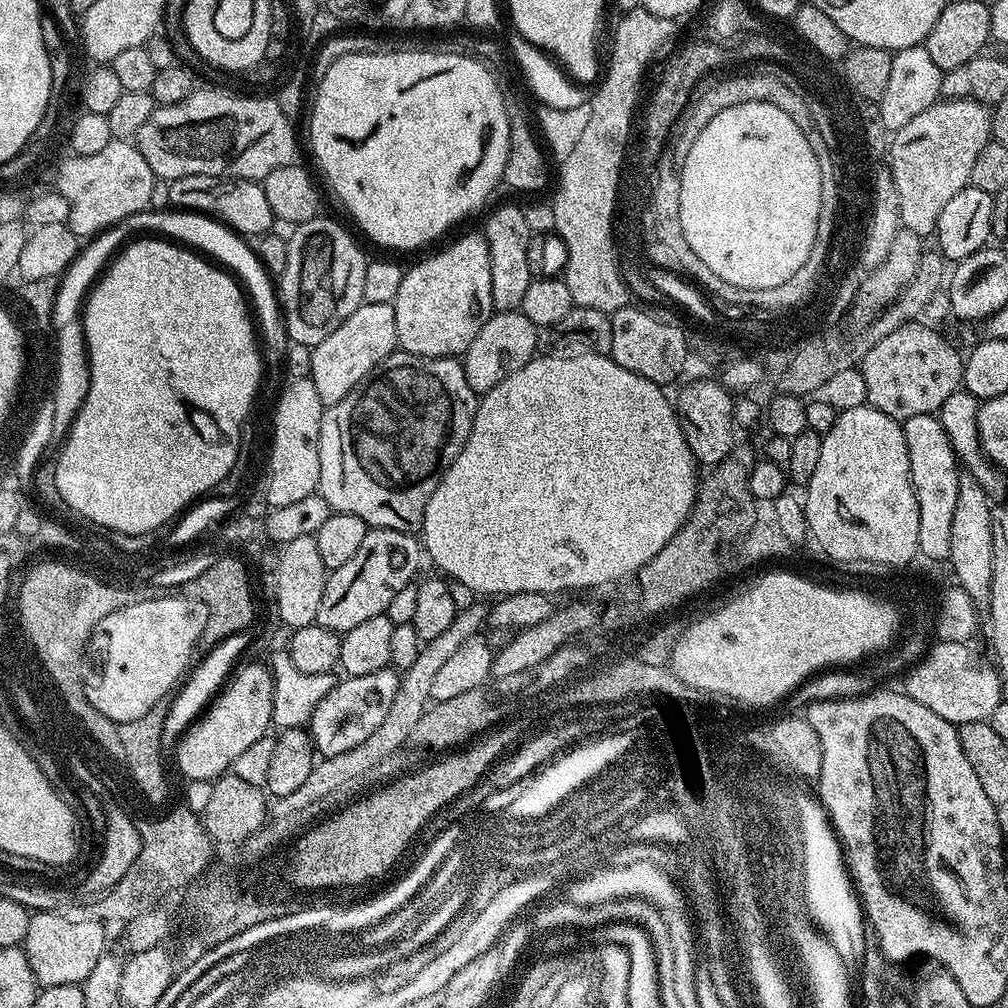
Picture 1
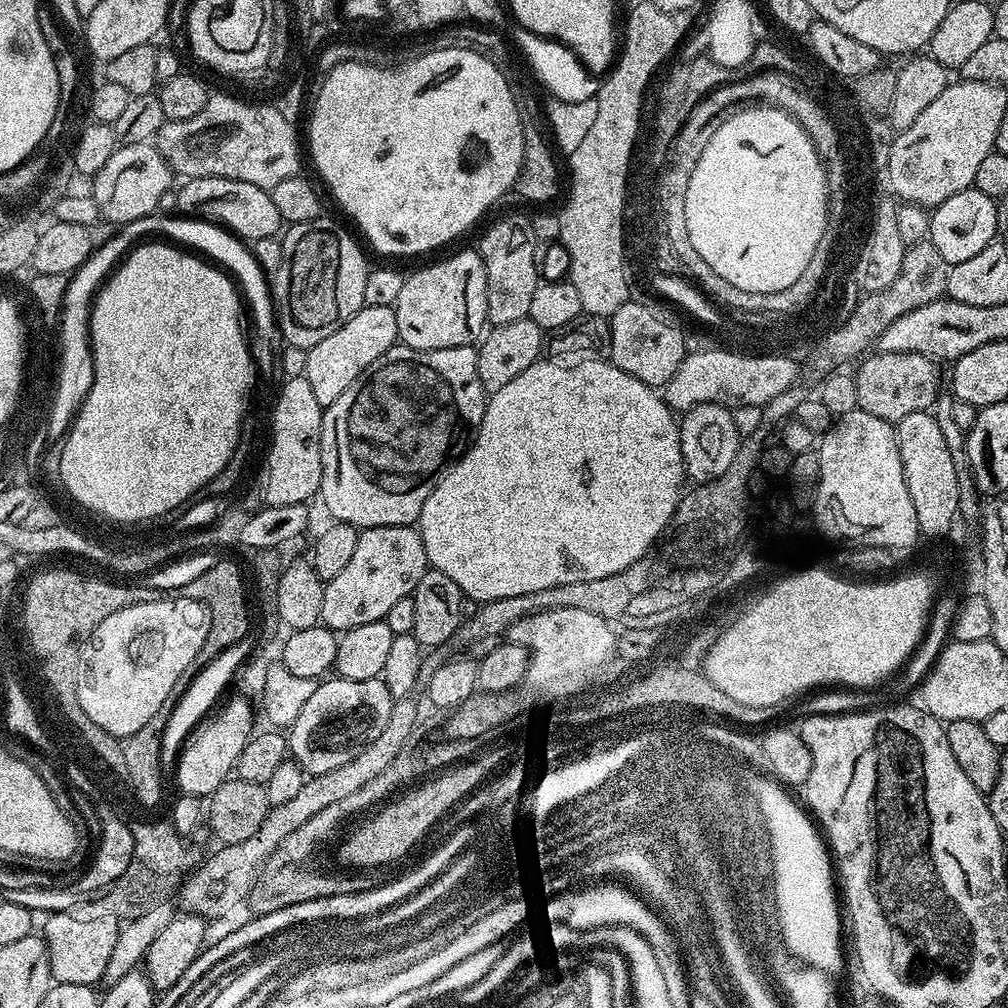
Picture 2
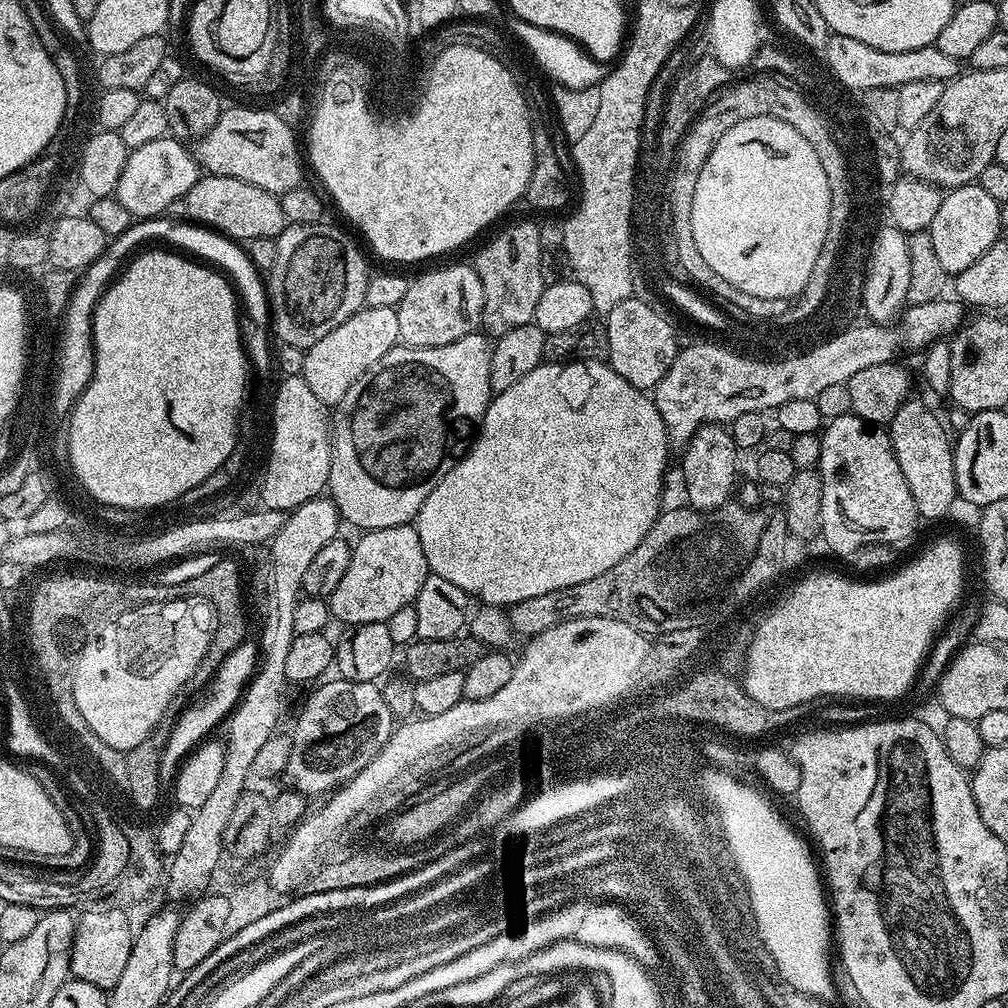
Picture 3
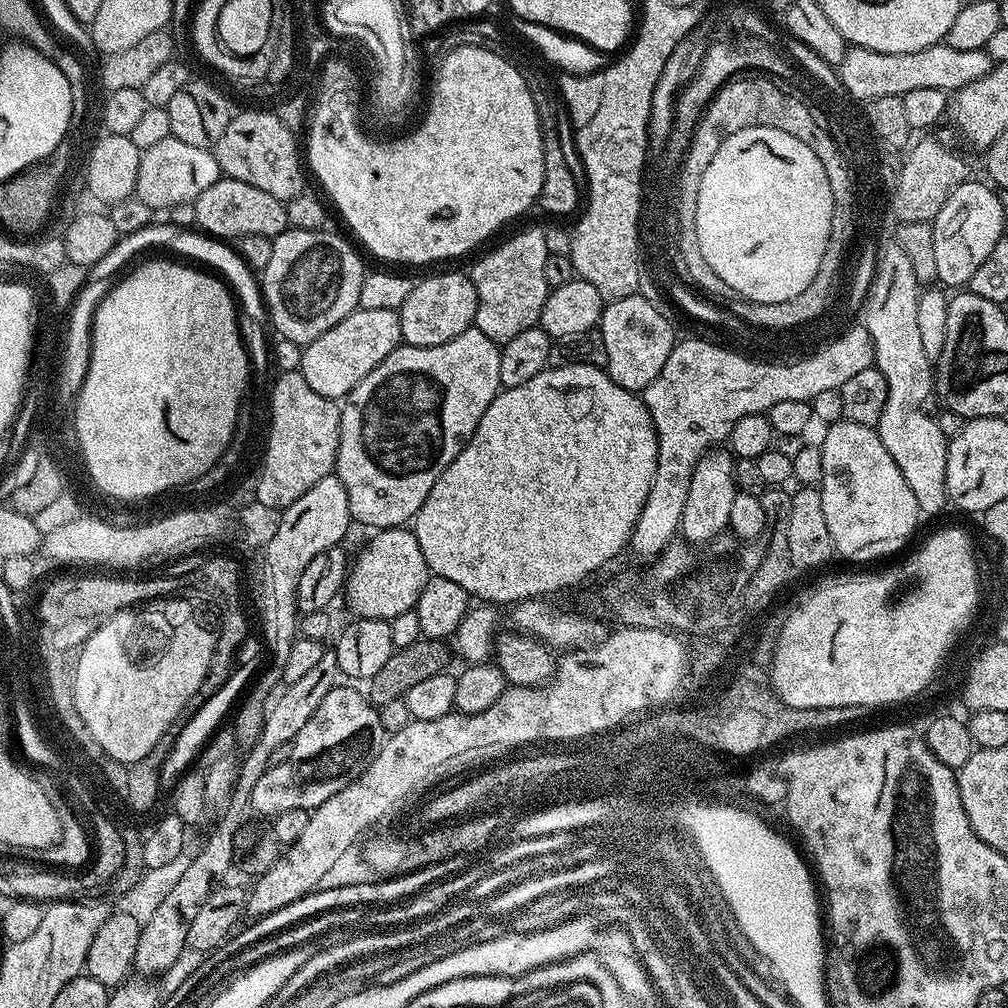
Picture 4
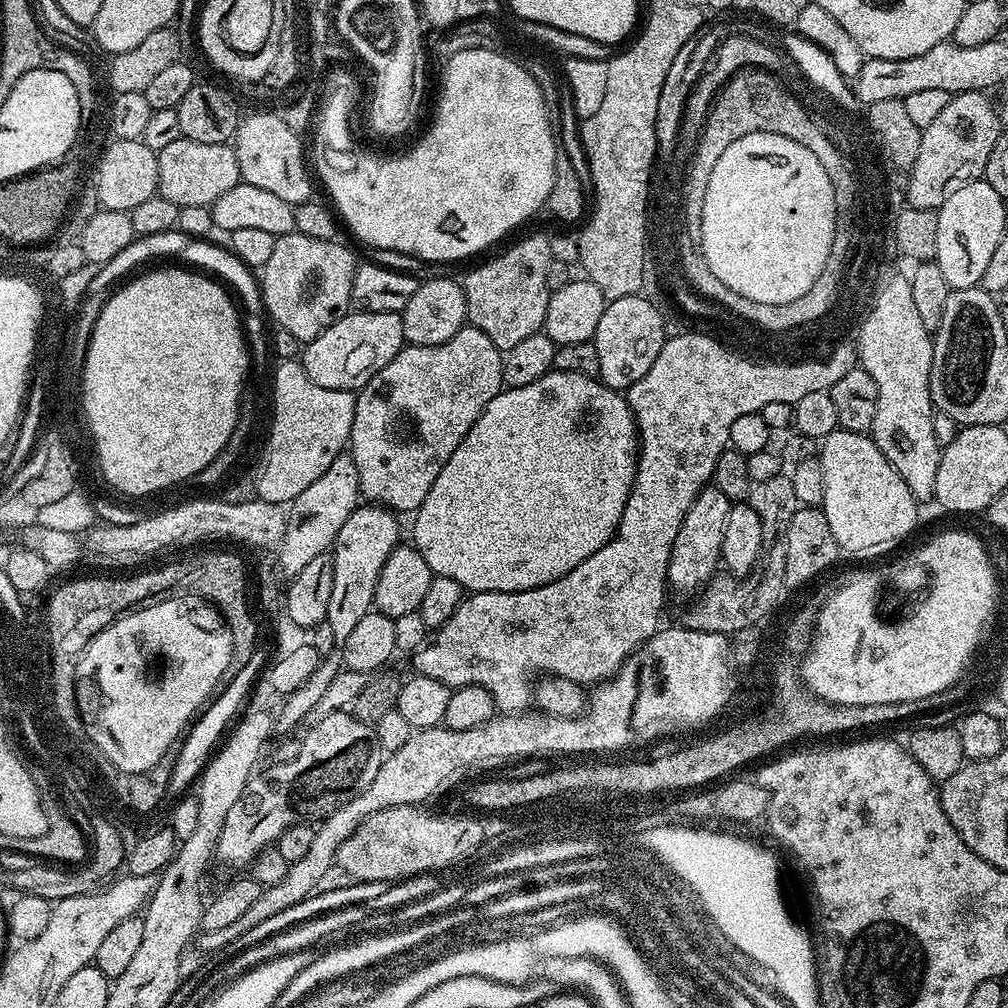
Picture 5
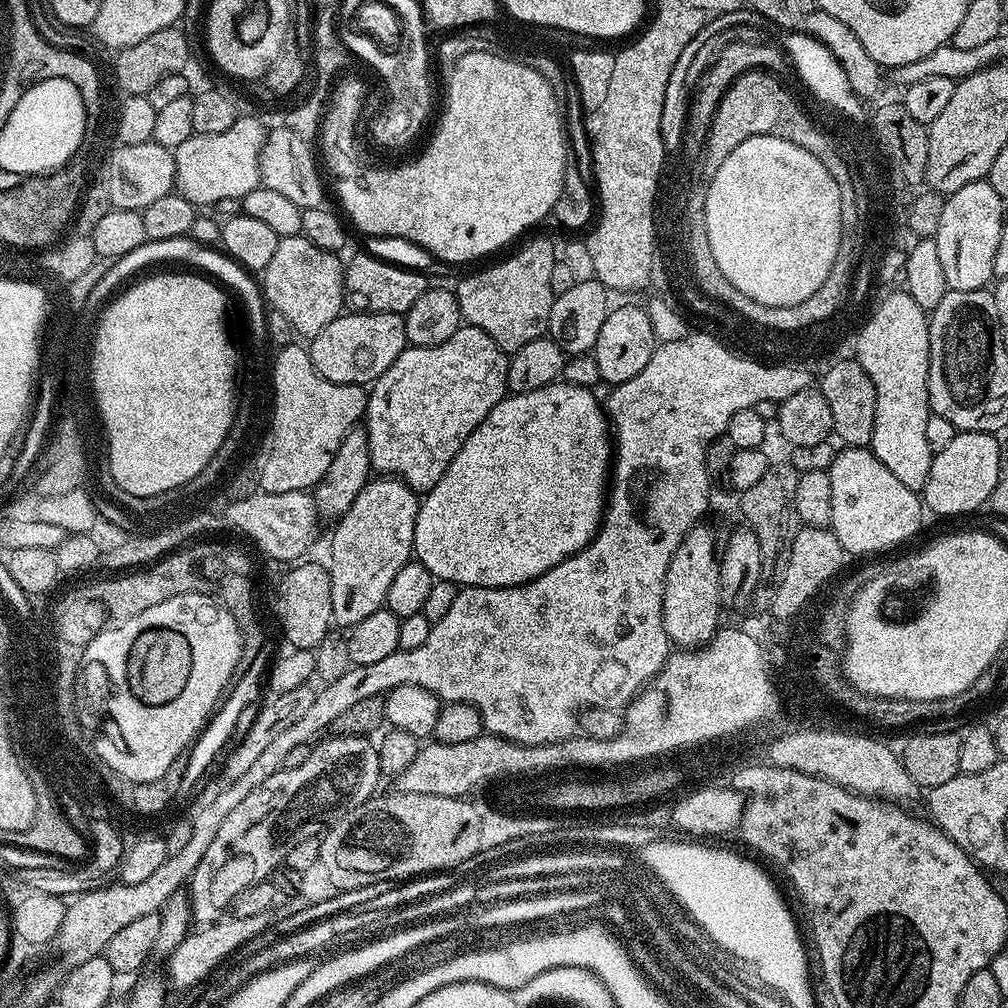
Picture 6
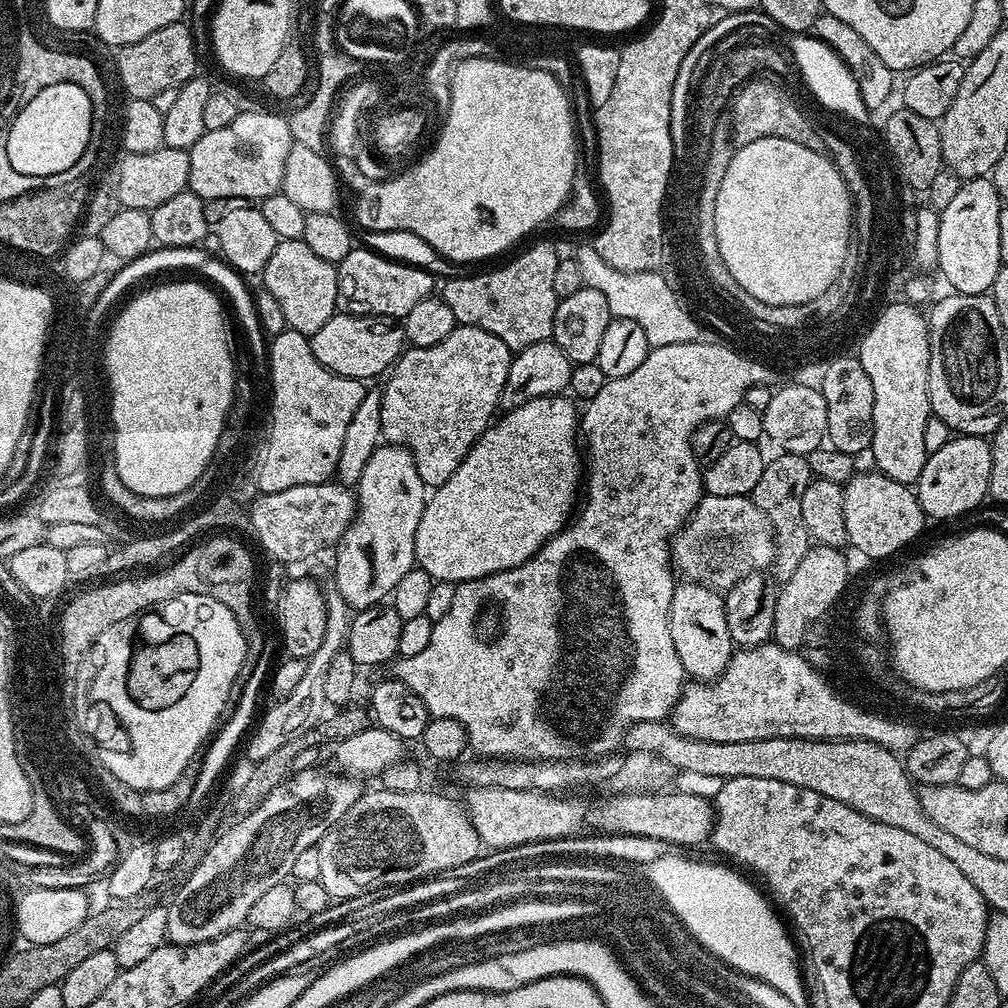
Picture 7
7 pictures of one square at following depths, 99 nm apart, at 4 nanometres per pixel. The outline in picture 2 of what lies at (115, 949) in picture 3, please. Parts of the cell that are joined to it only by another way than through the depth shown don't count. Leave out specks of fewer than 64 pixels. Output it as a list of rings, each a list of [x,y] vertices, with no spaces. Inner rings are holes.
[[[69,912],[51,913],[42,929],[44,942],[48,945],[52,979],[58,984],[99,985],[104,978],[106,962],[110,962],[110,954],[114,951],[114,942],[118,942],[121,925],[107,914],[83,920],[80,916],[71,916]]]

